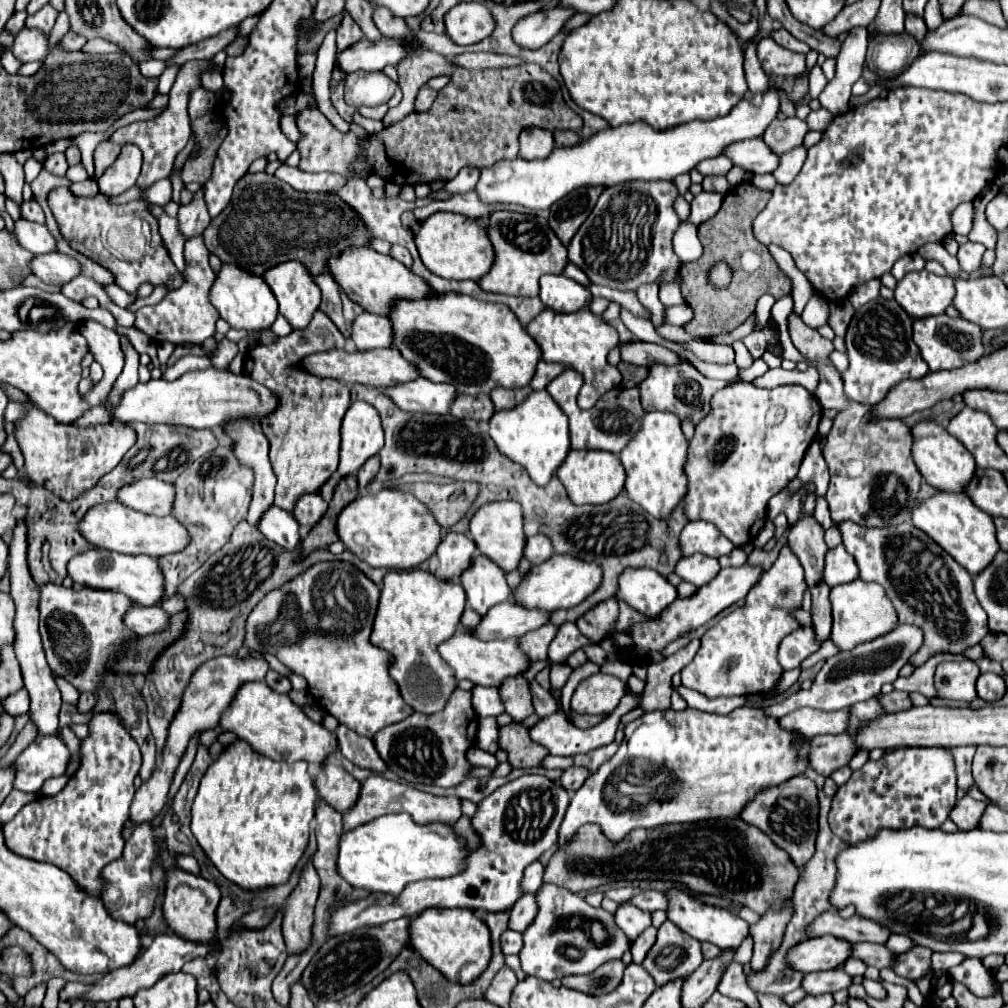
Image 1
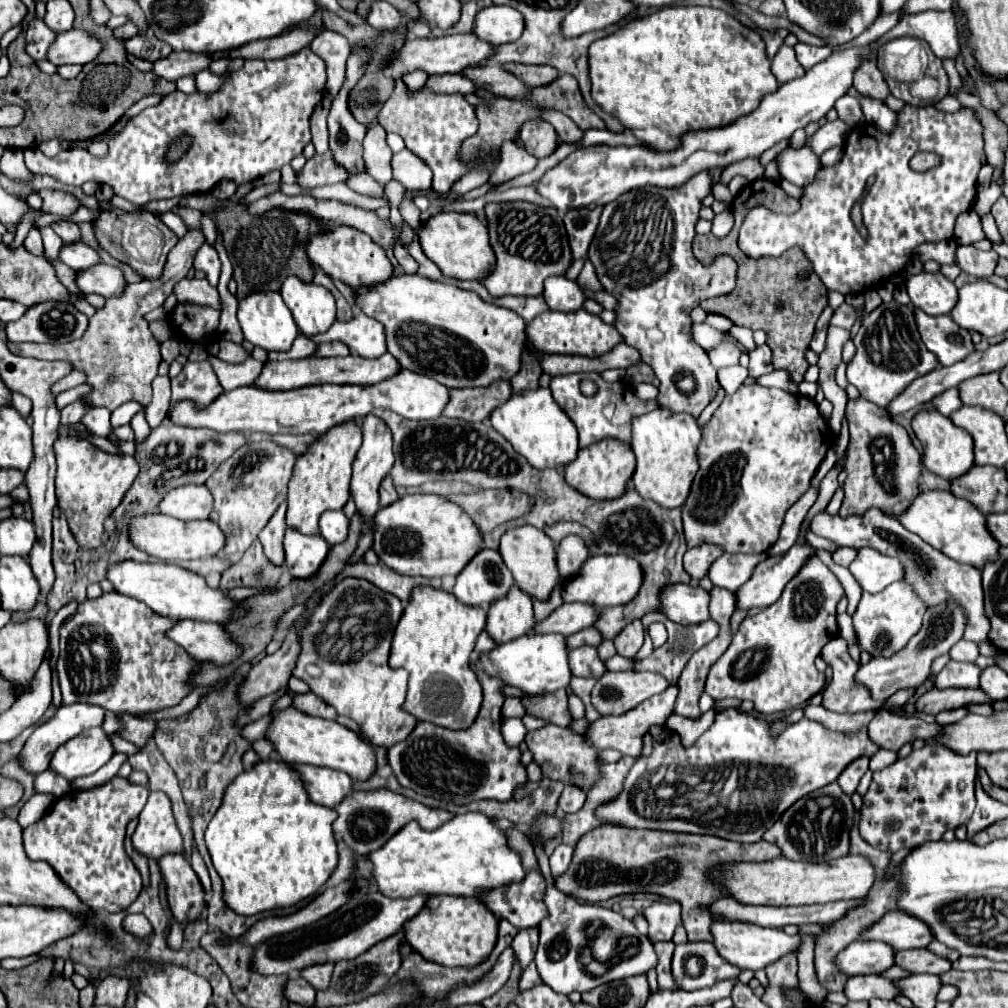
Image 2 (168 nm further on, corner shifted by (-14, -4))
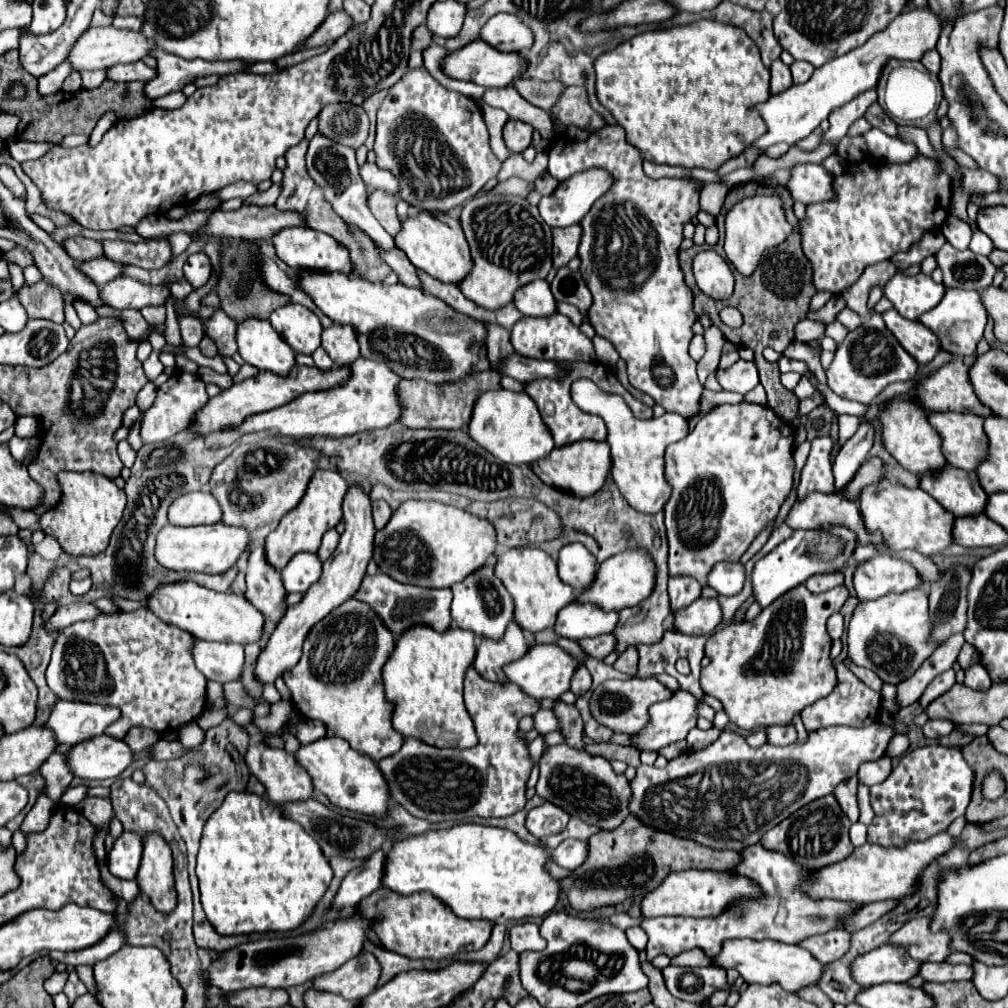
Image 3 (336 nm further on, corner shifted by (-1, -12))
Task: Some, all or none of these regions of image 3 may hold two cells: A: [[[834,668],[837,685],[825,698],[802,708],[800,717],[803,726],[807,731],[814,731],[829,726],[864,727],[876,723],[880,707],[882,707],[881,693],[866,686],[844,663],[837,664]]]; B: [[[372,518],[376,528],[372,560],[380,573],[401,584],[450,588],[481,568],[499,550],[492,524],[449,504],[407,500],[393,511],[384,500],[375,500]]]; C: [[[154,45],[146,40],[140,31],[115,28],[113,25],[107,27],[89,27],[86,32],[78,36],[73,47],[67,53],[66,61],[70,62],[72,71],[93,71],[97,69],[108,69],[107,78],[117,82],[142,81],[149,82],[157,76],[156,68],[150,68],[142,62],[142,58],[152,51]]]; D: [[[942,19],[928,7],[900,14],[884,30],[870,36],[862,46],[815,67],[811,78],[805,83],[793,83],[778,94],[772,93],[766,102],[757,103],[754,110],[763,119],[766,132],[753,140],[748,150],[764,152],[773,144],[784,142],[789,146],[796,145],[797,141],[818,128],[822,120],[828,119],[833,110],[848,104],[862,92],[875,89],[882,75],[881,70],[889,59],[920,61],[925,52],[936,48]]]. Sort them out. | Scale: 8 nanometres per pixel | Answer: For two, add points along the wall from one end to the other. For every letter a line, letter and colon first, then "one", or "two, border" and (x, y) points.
A: one
B: two, border (393, 511), (388, 521), (376, 530)
C: two, border (140, 60), (116, 63), (107, 68)
D: one

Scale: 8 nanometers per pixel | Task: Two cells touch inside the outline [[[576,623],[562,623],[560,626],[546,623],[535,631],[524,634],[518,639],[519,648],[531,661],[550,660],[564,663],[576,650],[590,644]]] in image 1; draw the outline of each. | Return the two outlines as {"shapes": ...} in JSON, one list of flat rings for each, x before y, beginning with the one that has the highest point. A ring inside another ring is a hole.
{"shapes":[[[546,623,535,631,524,634,518,639,519,648,531,661,547,660,548,647,557,634,557,625]],[[562,623,557,626,557,634,548,647,547,659,552,663,564,663,568,656,589,645,590,641,582,635,576,623]]]}

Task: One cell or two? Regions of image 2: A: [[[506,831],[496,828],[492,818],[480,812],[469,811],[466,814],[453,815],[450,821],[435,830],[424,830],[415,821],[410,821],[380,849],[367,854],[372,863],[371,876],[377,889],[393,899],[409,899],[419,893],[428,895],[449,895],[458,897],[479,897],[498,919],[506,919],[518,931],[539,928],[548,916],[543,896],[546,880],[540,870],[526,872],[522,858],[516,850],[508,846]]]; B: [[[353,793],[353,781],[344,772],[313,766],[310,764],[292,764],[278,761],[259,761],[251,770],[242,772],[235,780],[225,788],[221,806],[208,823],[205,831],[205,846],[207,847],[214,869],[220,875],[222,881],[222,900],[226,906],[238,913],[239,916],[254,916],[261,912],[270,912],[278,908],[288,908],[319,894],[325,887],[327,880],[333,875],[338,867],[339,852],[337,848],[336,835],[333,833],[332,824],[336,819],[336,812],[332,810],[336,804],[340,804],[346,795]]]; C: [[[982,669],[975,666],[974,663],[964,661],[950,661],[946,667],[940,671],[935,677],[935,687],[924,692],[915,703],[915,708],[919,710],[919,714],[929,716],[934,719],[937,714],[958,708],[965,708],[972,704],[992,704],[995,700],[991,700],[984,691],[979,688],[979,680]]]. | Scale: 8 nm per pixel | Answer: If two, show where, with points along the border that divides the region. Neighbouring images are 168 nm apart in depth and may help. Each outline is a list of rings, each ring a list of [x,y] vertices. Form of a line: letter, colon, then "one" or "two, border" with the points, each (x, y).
A: two, border (527, 872), (520, 882), (490, 889), (479, 896)
B: two, border (291, 765), (300, 777), (308, 797), (315, 803), (331, 808)
C: two, border (935, 687), (957, 687), (978, 688)

